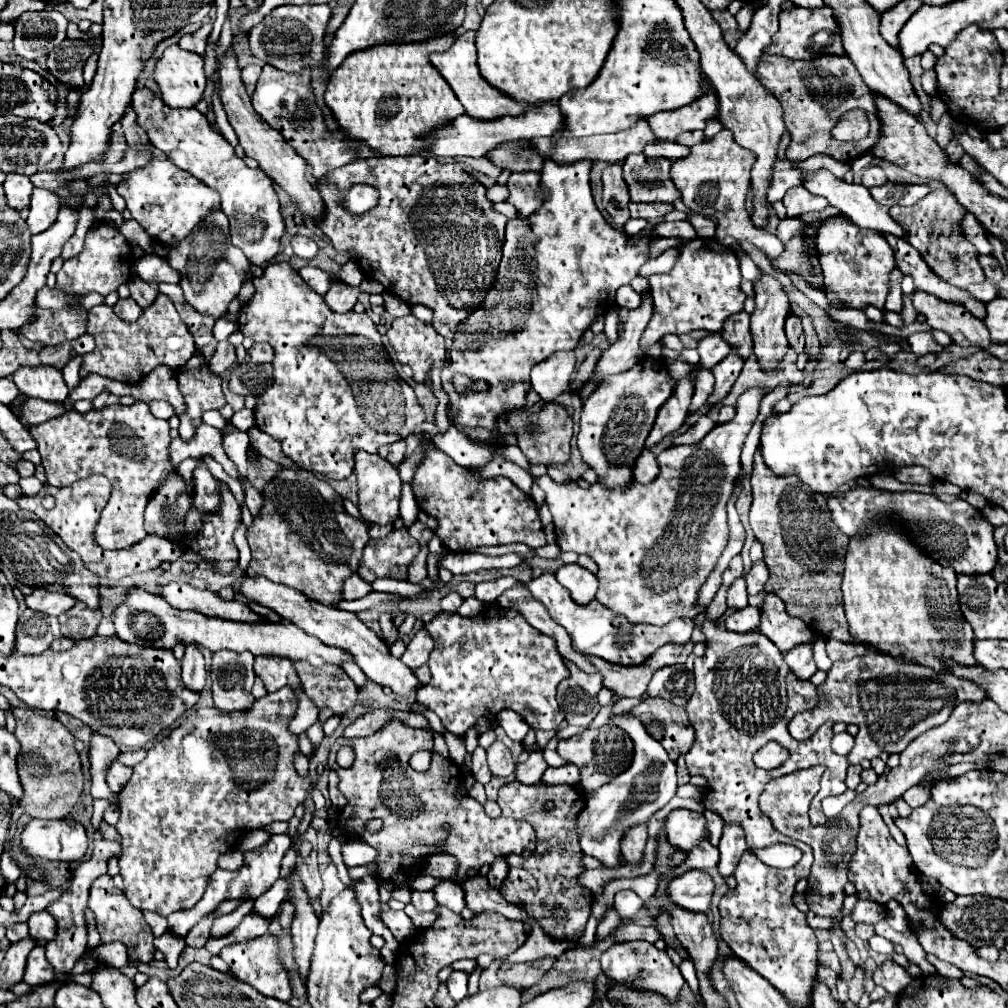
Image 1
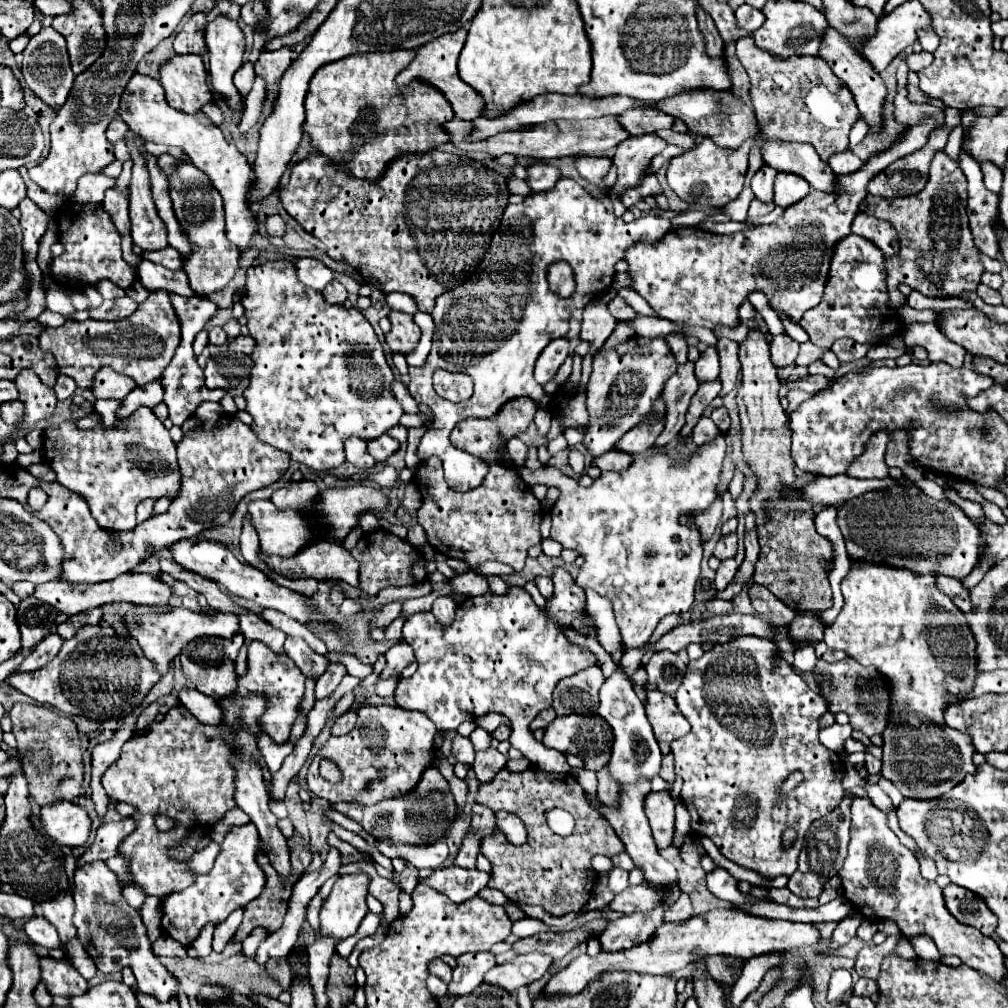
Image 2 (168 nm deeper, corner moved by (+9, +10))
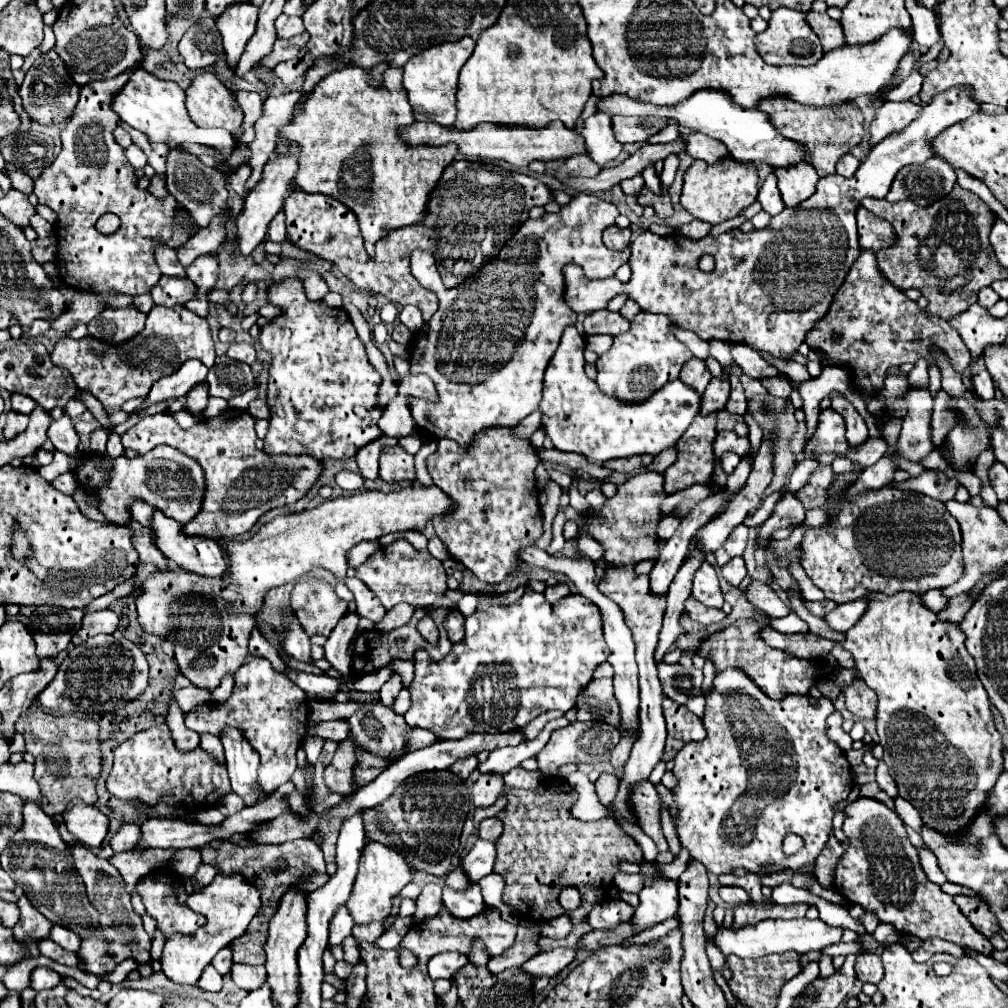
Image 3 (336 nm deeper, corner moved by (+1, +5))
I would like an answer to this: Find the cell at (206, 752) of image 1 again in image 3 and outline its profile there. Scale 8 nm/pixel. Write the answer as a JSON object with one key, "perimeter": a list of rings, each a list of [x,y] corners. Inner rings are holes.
{"perimeter":[[[156,725],[148,731],[140,731],[116,749],[114,767],[106,779],[108,791],[118,799],[142,799],[148,805],[156,805],[160,797],[174,795],[186,805],[186,809],[202,809],[214,805],[222,795],[230,791],[230,781],[224,765],[218,765],[202,749],[180,755],[176,751],[168,725]]]}

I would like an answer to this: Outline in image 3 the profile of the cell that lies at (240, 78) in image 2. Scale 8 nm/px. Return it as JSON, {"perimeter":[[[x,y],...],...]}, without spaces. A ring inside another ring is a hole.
{"perimeter":[[[238,91],[236,101],[240,103],[244,111],[244,135],[240,137],[242,143],[250,143],[254,139],[254,123],[262,115],[262,97],[258,93],[248,93],[248,91]]]}

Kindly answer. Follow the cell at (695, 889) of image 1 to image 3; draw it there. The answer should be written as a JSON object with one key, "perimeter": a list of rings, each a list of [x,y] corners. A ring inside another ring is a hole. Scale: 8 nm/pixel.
{"perimeter":[[[604,899],[604,903],[596,903],[588,913],[588,923],[592,929],[612,929],[620,923],[630,921],[634,915],[634,907],[630,907],[622,899]]]}

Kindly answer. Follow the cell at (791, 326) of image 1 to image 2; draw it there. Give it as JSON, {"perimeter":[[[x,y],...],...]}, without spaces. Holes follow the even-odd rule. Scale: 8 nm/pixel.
{"perimeter":[[[778,334],[778,336],[774,336],[774,340],[770,344],[770,354],[772,354],[774,366],[778,366],[778,368],[794,364],[794,360],[798,356],[798,342],[794,342],[788,334]]]}

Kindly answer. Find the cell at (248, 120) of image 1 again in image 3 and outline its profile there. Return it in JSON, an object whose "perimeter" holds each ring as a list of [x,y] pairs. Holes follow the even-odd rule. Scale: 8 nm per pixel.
{"perimeter":[[[250,1],[246,3],[232,3],[220,17],[216,17],[218,31],[224,39],[224,51],[228,55],[228,65],[234,69],[240,55],[244,53],[244,43],[252,37],[252,31],[256,31],[256,19],[258,19],[258,7]]]}

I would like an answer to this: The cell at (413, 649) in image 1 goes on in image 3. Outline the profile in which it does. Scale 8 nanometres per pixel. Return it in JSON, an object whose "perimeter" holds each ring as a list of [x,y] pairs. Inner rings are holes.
{"perimeter":[[[394,675],[394,677],[392,677],[388,683],[384,683],[384,687],[380,689],[380,701],[382,701],[384,705],[392,707],[392,705],[394,705],[394,699],[396,699],[398,693],[400,693],[400,689],[402,689],[402,681],[400,681],[398,675]]]}

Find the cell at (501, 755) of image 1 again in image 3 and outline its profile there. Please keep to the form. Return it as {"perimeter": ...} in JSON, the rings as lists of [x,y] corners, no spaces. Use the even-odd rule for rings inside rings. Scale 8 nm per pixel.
{"perimeter":[[[480,775],[472,785],[472,799],[476,807],[490,807],[502,791],[502,775]]]}

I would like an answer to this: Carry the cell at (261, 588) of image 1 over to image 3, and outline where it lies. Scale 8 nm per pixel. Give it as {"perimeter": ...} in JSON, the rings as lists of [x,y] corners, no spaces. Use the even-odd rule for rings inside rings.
{"perimeter":[[[154,509],[154,515],[152,515],[152,521],[150,521],[150,529],[156,533],[156,547],[164,553],[164,557],[168,561],[172,561],[174,565],[178,567],[184,567],[188,571],[194,571],[198,575],[204,575],[204,577],[216,577],[216,575],[222,575],[226,569],[228,569],[228,563],[226,563],[226,557],[224,557],[224,551],[220,549],[220,545],[208,537],[192,537],[192,535],[186,535],[180,527],[180,523],[168,519],[162,511]]]}

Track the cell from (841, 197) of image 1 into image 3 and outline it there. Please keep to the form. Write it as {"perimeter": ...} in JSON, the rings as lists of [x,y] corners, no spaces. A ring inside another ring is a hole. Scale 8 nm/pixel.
{"perimeter":[[[696,91],[688,99],[676,103],[676,105],[666,105],[666,107],[628,99],[626,95],[612,95],[612,97],[602,97],[598,101],[598,109],[606,111],[608,115],[640,115],[640,117],[656,115],[662,119],[672,117],[684,127],[690,127],[690,129],[700,131],[704,135],[710,135],[712,139],[720,139],[728,147],[732,159],[738,163],[764,161],[772,167],[786,167],[790,163],[804,161],[804,151],[800,151],[800,147],[796,147],[796,143],[792,143],[790,139],[782,137],[772,127],[768,115],[764,115],[764,111],[740,107],[738,103],[728,99],[728,95],[724,95],[722,91]]]}

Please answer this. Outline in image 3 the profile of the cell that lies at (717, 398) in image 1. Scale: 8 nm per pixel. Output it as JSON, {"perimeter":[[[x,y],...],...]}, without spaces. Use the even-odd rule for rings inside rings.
{"perimeter":[[[698,415],[692,421],[692,427],[688,427],[688,431],[684,433],[684,439],[680,439],[680,443],[676,443],[676,453],[678,453],[676,461],[664,473],[664,491],[668,495],[676,493],[676,491],[682,491],[686,487],[692,487],[692,485],[710,485],[712,483],[714,467],[716,467],[716,457],[714,457],[714,451],[712,451],[712,443],[714,443],[716,435],[718,435],[716,415],[712,415],[712,417]]]}

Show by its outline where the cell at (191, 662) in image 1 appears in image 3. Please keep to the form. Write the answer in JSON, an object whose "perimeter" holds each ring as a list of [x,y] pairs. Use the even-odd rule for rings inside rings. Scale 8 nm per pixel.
{"perimeter":[[[224,731],[220,737],[226,751],[226,767],[232,783],[232,791],[238,793],[246,805],[256,803],[256,773],[260,757],[252,751],[252,745],[240,735],[240,731]]]}

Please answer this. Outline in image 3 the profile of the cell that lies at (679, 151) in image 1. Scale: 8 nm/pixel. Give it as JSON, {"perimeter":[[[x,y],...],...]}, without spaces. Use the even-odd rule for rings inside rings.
{"perimeter":[[[692,133],[692,135],[686,135],[684,141],[686,141],[686,151],[694,159],[702,159],[702,161],[708,161],[708,163],[718,163],[718,161],[730,157],[724,143],[708,137],[708,135]]]}

